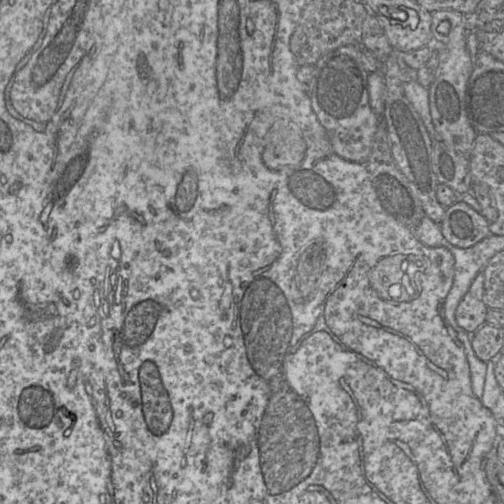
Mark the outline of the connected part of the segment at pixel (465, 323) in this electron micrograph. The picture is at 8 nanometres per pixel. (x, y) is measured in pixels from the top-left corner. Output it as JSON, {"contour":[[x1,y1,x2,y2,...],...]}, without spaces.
{"contour":[[481,271,474,278,455,312,456,322,468,334,472,335,486,323,488,307,483,301,483,295,484,275]]}

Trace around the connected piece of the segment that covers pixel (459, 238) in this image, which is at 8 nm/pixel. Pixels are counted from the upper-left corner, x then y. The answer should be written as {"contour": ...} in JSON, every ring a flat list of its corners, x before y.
{"contour":[[462,200,445,209,440,223,445,239,459,248,468,248,490,234,489,222]]}

